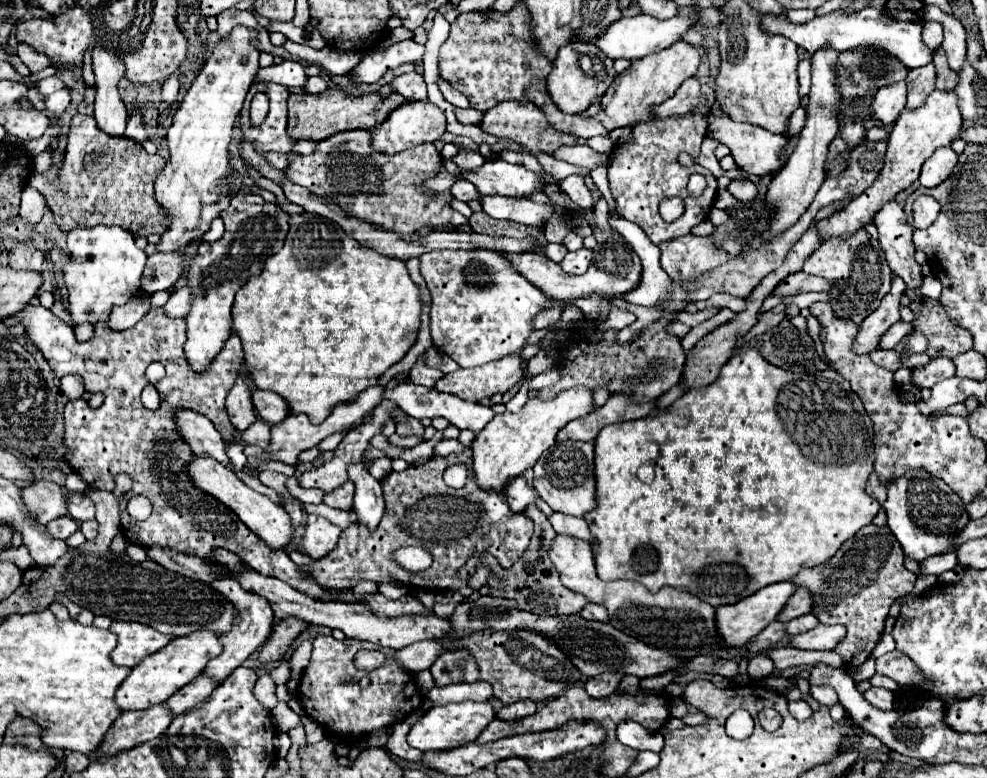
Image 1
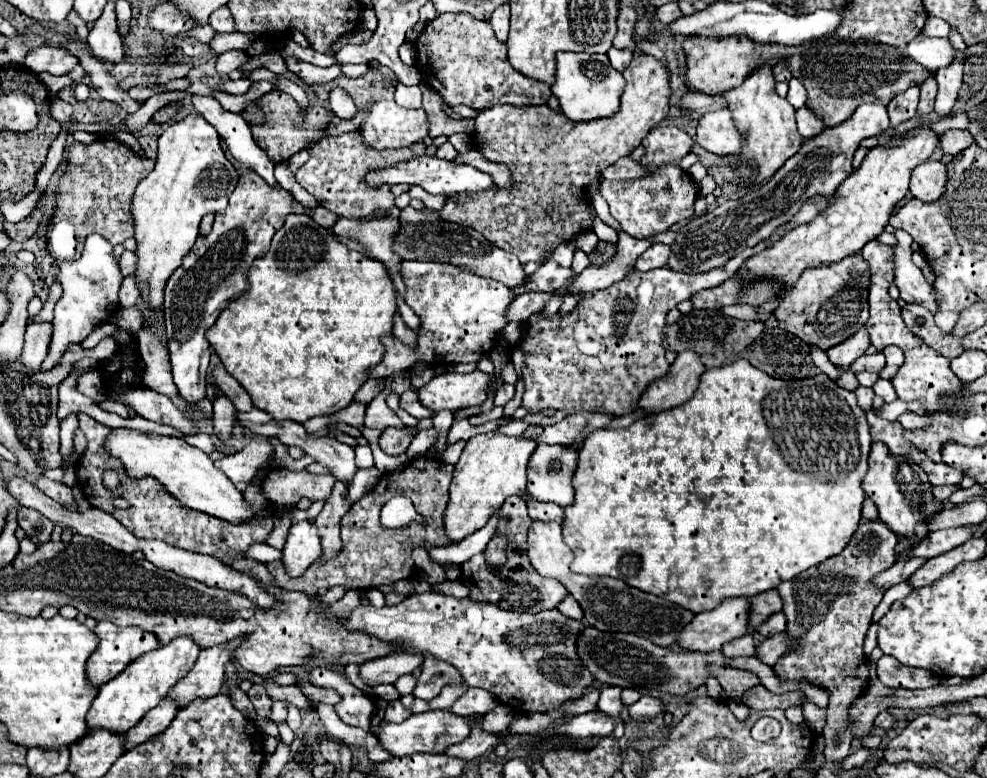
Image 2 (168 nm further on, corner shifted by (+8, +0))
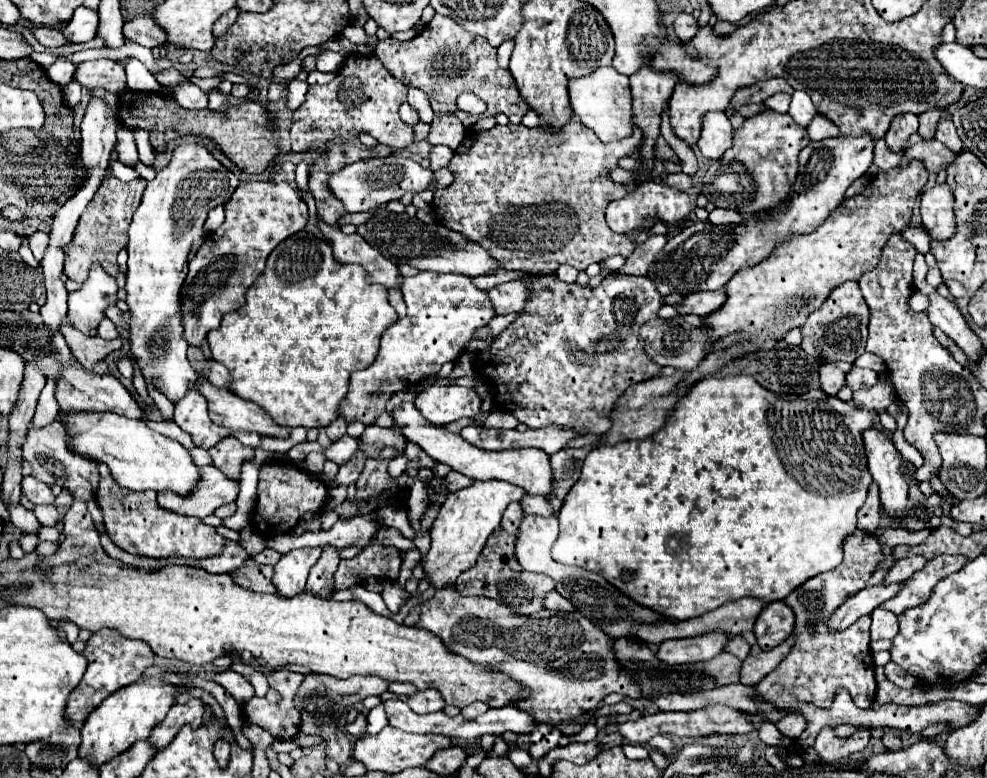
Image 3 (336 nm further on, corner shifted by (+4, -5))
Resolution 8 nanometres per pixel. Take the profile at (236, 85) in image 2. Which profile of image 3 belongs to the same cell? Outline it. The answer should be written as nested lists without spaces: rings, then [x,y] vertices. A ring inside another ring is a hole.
[[[216,89],[210,91],[210,97],[208,97],[208,109],[212,109],[212,111],[220,111],[222,107],[226,107],[226,103],[228,103],[228,97],[226,97],[226,95],[218,93]]]

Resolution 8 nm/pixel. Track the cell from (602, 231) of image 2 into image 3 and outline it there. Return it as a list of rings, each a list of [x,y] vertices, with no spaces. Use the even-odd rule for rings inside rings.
[[[650,235],[642,245],[636,247],[636,251],[626,259],[624,267],[618,269],[618,273],[622,275],[646,275],[648,267],[652,265],[656,253],[662,251],[666,243],[664,235]]]

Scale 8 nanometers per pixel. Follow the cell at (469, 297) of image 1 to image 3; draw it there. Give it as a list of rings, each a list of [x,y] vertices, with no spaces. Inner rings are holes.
[[[418,273],[414,277],[406,277],[402,283],[404,301],[408,307],[408,313],[404,319],[396,321],[392,327],[386,329],[382,335],[380,351],[374,359],[374,363],[362,371],[356,371],[350,375],[350,389],[346,399],[338,407],[338,415],[344,417],[346,423],[360,421],[364,425],[372,425],[384,411],[388,399],[398,391],[398,385],[414,385],[428,375],[436,375],[440,367],[448,361],[456,361],[460,353],[470,343],[470,337],[474,331],[482,325],[486,325],[496,313],[492,309],[492,303],[488,299],[486,291],[480,291],[472,285],[472,281],[466,275],[452,275],[452,273]]]

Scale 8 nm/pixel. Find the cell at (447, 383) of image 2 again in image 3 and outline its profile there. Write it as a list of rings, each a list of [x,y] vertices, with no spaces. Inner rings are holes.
[[[434,385],[420,391],[414,405],[430,423],[448,425],[462,417],[474,417],[480,411],[482,401],[470,387]]]

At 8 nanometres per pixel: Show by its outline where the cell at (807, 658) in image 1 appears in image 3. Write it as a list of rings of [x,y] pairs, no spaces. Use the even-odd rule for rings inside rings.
[[[736,635],[736,637],[730,637],[730,639],[728,639],[724,651],[732,653],[732,655],[736,655],[738,659],[744,661],[744,659],[748,657],[748,653],[750,653],[750,645],[746,643],[746,639],[744,639],[742,635]]]

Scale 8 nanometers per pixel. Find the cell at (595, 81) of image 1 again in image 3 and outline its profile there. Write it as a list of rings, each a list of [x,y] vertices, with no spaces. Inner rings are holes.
[[[600,67],[588,77],[570,81],[568,91],[574,113],[586,127],[594,129],[600,141],[614,141],[632,135],[632,97],[628,77],[620,75],[614,67]]]

